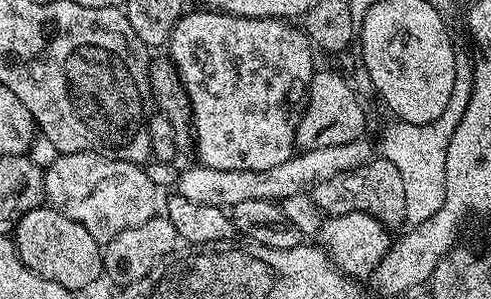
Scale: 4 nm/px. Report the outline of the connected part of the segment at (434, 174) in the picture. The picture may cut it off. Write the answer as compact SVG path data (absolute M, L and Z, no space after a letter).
M461 42L454 43L453 51L455 52L455 81L454 87L451 88L451 97L447 102L443 113L430 124L415 125L410 122L403 122L400 119L392 119L384 128L381 134L381 146L379 148L382 155L389 162L395 164L399 171L399 176L403 179L403 194L406 201L405 219L410 225L417 225L423 220L429 220L431 216L439 212L446 200L446 160L447 149L450 139L455 134L456 128L463 120L463 114L466 111L467 104L470 103L470 94L473 91L473 60L468 47L461 45Z

